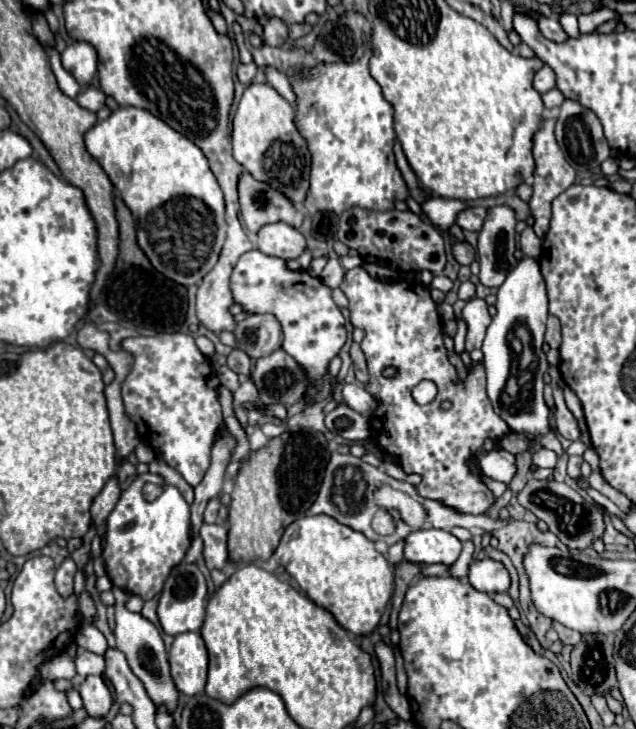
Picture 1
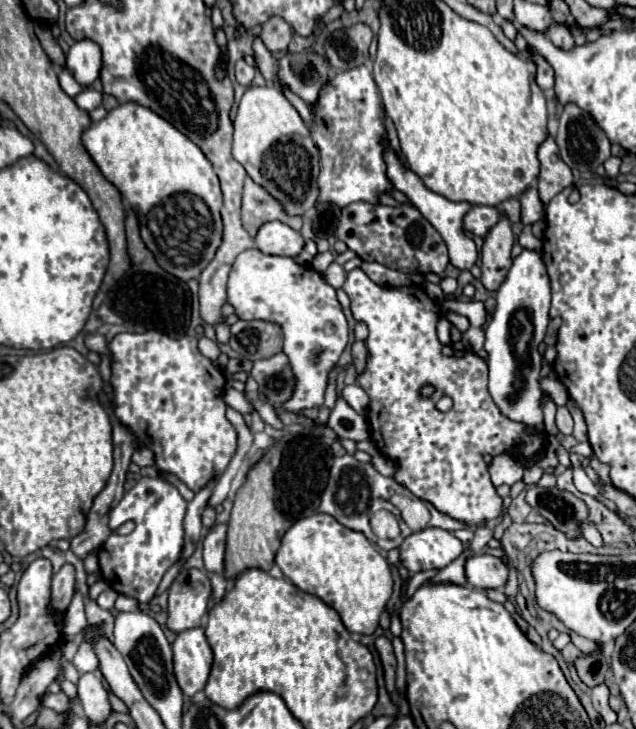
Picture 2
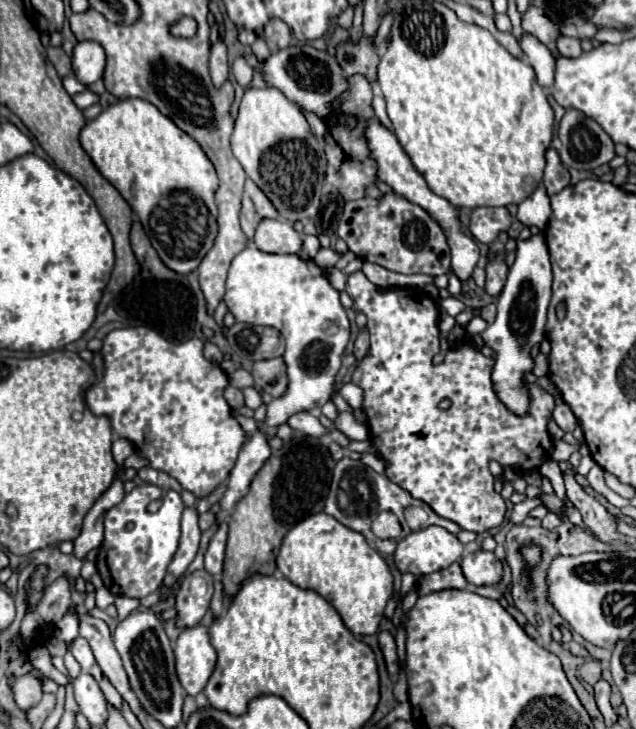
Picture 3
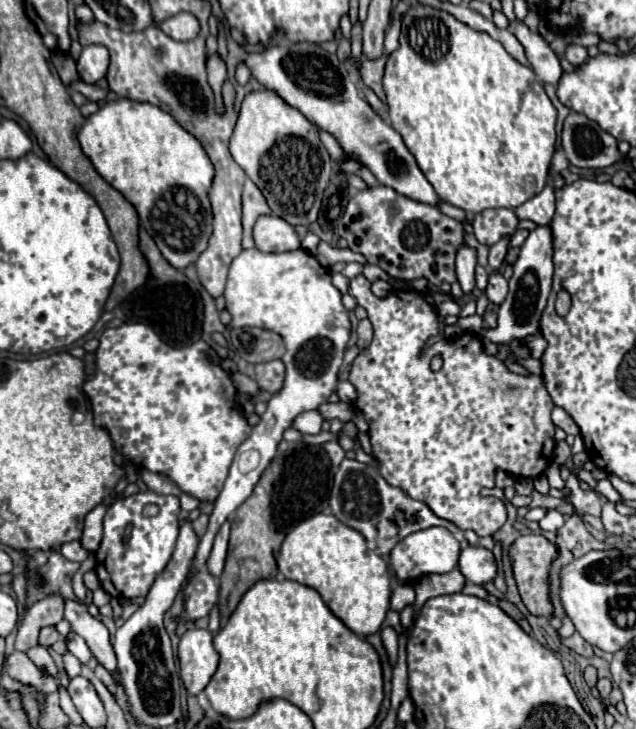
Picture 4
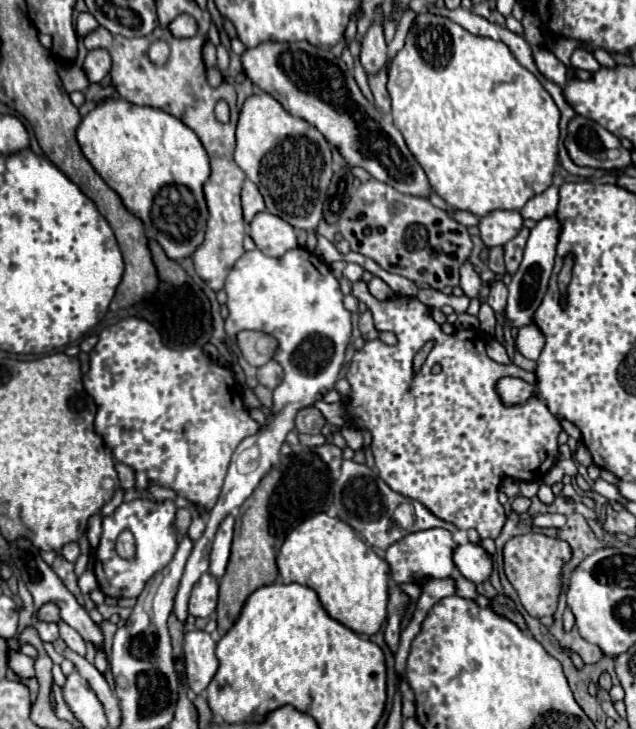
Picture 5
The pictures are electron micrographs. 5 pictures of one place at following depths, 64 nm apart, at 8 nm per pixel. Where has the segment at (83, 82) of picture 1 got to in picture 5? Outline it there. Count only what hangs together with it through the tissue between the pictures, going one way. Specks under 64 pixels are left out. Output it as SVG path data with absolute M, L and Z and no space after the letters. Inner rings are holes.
M98 48L98 50L88 52L86 62L84 62L84 72L90 82L100 82L110 72L110 66L112 66L112 60L108 52Z

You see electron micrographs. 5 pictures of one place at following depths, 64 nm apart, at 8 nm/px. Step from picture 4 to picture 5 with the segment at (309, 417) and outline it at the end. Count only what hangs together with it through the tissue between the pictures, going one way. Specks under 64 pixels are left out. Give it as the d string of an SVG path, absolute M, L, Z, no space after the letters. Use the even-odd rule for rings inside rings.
M302 408L298 414L296 414L296 428L300 432L306 432L306 434L320 434L322 426L326 424L324 416L314 408Z

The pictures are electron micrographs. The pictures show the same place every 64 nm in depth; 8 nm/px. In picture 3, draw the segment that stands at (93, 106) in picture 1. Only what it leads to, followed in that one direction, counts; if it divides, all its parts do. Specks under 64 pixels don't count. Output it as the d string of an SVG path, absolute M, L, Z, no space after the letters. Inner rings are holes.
M86 90L86 92L82 92L82 94L76 94L76 96L72 96L72 100L74 100L74 104L76 104L80 110L84 110L84 108L92 106L94 102L98 102L98 94L94 94L94 92Z

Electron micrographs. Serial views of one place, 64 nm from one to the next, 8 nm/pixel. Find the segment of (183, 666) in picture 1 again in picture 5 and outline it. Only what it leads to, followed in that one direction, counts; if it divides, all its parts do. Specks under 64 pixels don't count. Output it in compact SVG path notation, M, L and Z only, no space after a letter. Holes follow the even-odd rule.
M192 630L184 636L184 660L186 660L186 680L194 694L208 688L212 676L218 670L216 660L216 640L204 630Z

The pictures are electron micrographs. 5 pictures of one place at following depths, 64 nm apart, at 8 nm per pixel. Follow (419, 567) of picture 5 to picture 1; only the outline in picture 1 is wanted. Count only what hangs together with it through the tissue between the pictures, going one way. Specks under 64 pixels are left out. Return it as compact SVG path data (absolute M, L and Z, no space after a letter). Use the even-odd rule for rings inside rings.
M416 530L404 540L404 560L414 564L446 564L456 562L462 550L462 542L446 530Z

